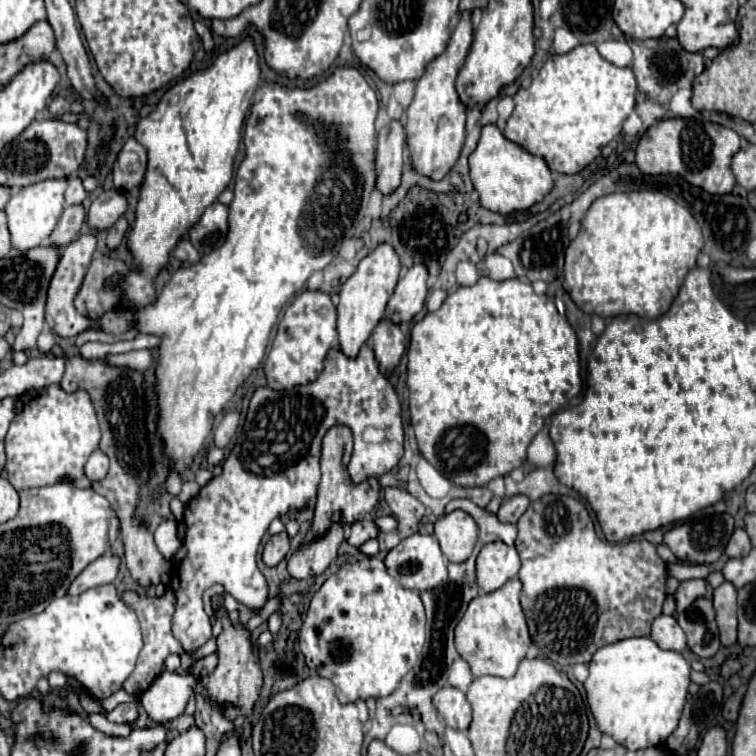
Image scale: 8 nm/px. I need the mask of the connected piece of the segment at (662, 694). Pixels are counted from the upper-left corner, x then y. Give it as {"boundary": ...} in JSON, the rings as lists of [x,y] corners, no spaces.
{"boundary":[[[650,637],[622,639],[600,647],[596,651],[596,657],[592,657],[590,661],[590,675],[584,681],[586,699],[598,729],[602,733],[612,735],[620,745],[624,745],[630,751],[638,751],[644,747],[658,747],[668,739],[668,735],[676,729],[678,719],[682,715],[688,685],[690,685],[690,663],[678,651],[660,649]]]}

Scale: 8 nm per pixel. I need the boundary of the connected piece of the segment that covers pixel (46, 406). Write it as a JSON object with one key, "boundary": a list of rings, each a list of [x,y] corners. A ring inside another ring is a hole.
{"boundary":[[[50,385],[44,389],[30,391],[16,401],[16,415],[6,435],[8,481],[16,491],[54,485],[54,483],[68,483],[72,487],[92,487],[92,481],[84,473],[84,465],[88,457],[98,449],[98,443],[100,443],[100,425],[96,419],[94,405],[84,389],[68,393],[60,385]]]}

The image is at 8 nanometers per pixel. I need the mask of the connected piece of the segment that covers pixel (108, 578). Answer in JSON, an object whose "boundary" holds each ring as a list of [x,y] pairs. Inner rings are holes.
{"boundary":[[[110,553],[98,557],[96,561],[92,561],[70,585],[68,589],[68,595],[80,595],[84,593],[86,589],[92,589],[92,587],[98,587],[98,585],[106,585],[106,583],[112,583],[112,579],[116,577],[118,573],[118,559]]]}

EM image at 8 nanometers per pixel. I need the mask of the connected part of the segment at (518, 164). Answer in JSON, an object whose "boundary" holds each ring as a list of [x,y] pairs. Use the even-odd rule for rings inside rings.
{"boundary":[[[486,125],[482,129],[478,147],[470,157],[470,179],[480,195],[482,207],[500,215],[530,209],[532,205],[540,203],[554,187],[554,177],[546,161],[508,141],[496,125]]]}

